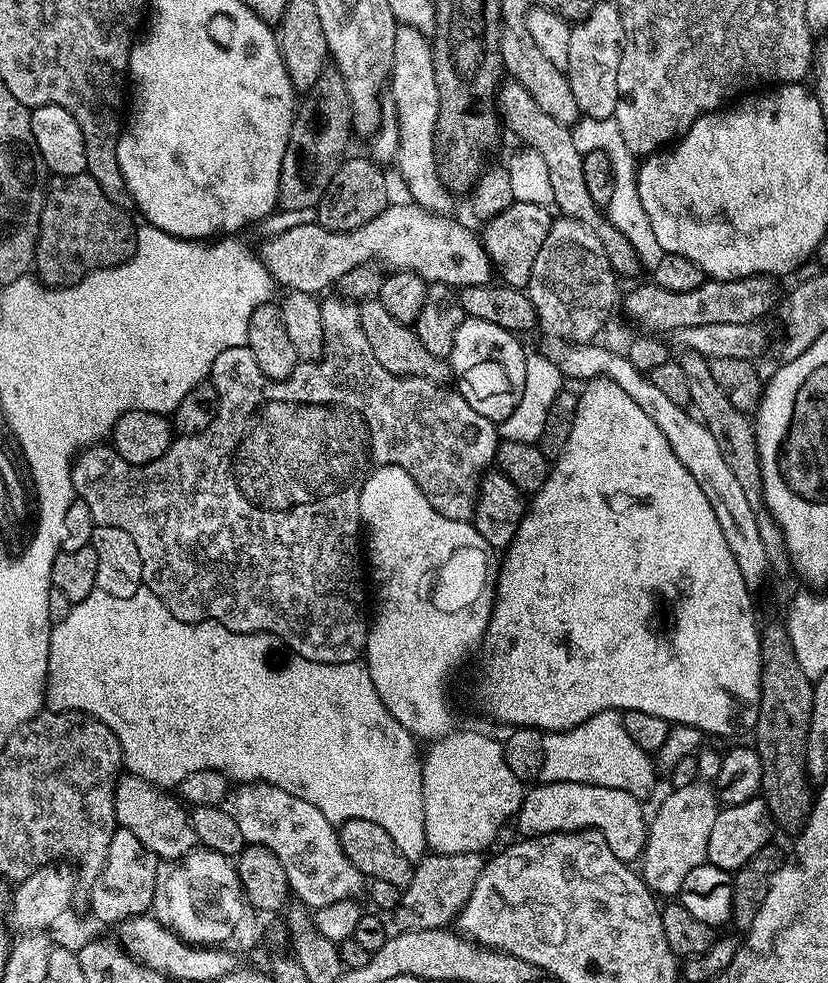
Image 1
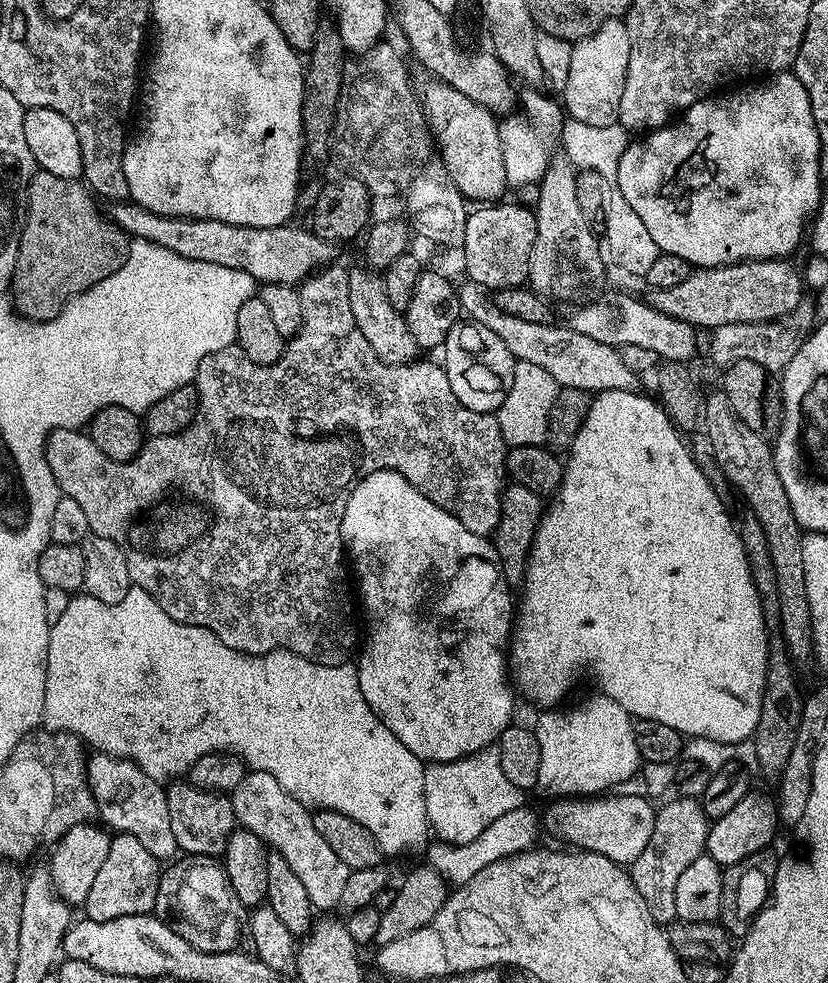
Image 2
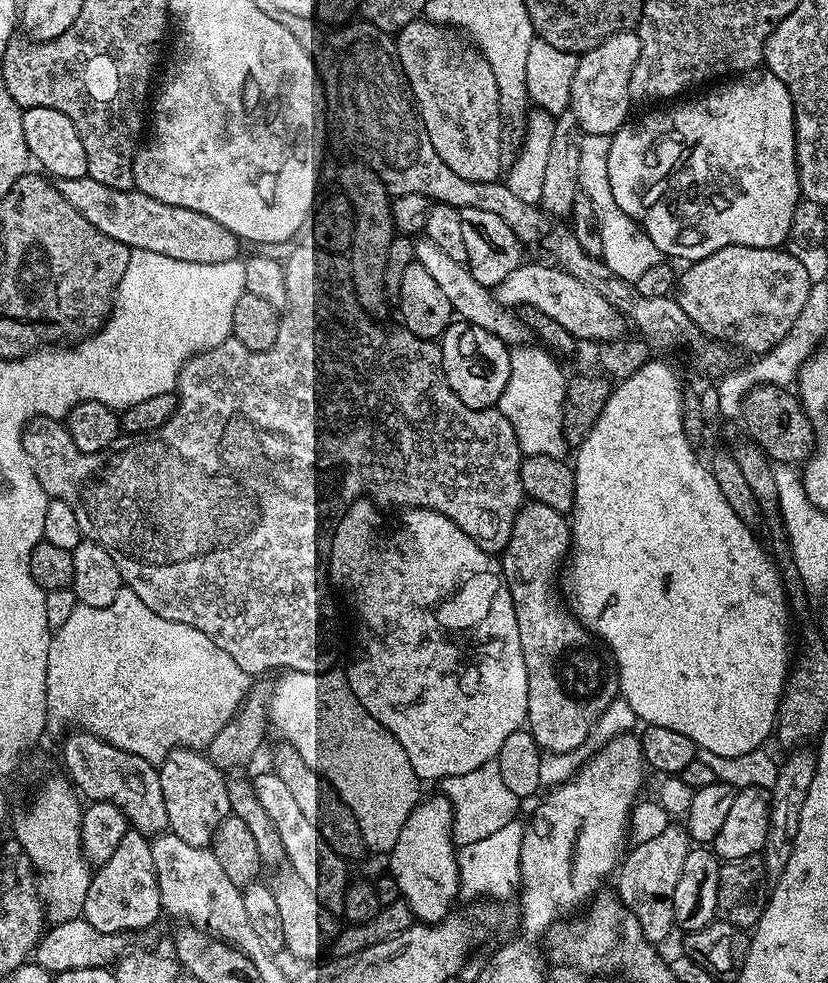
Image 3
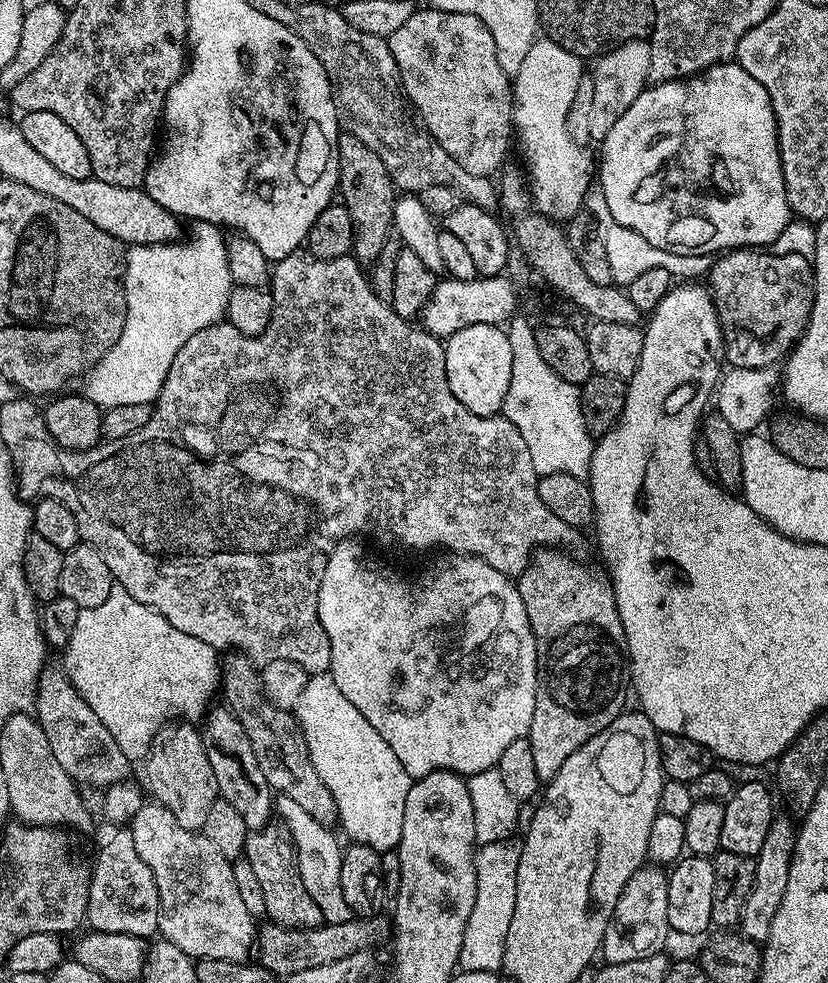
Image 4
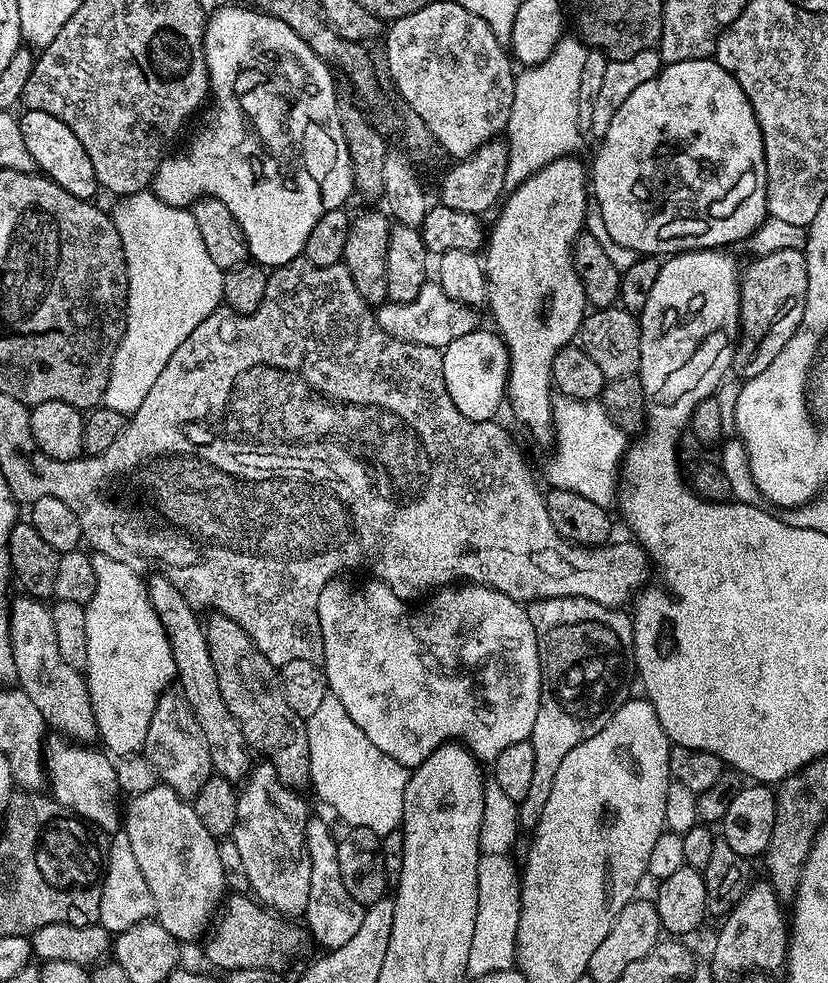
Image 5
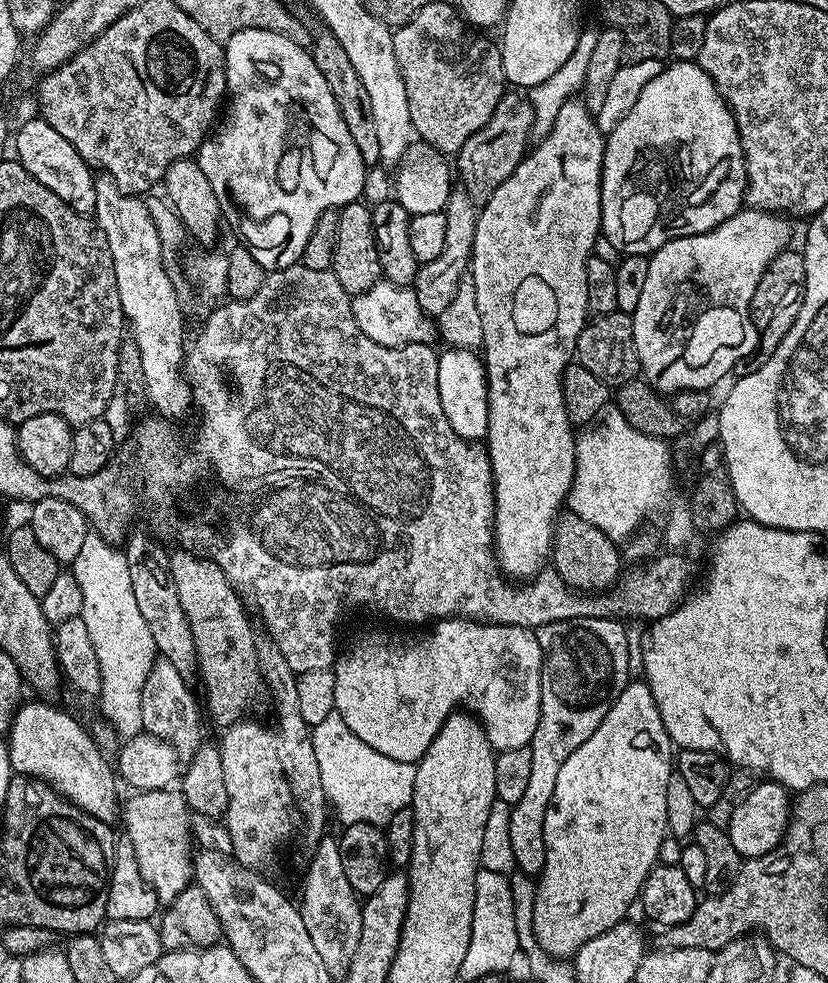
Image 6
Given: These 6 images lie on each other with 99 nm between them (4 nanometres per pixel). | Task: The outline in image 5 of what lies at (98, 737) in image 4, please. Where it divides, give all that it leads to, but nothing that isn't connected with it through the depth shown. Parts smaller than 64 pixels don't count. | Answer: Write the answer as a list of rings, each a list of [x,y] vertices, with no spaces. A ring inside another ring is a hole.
[[[19,595],[11,597],[8,610],[10,646],[16,667],[15,683],[24,691],[26,698],[38,706],[45,725],[53,733],[67,736],[78,744],[91,745],[98,733],[85,673],[62,659],[51,607],[34,596]]]

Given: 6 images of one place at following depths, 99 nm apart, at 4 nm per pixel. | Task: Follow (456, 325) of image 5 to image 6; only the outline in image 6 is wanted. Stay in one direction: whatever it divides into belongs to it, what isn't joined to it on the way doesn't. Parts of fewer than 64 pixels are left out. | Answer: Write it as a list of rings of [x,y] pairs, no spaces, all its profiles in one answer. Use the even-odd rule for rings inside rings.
[[[386,279],[370,286],[362,294],[352,297],[352,313],[354,322],[370,342],[378,342],[378,346],[401,348],[407,344],[431,344],[438,340],[438,328],[433,317],[422,310],[416,297],[416,289],[402,284],[391,284]]]

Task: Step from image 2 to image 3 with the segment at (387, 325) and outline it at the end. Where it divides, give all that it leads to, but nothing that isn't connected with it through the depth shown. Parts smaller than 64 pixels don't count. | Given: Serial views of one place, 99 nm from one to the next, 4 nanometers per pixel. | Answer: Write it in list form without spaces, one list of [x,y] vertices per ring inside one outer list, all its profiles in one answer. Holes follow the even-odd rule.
[[[351,162],[340,172],[339,191],[348,199],[354,210],[354,238],[350,249],[352,281],[358,302],[365,312],[377,314],[390,300],[386,290],[386,254],[393,236],[397,235],[396,224],[392,218],[392,197],[386,186],[365,164]]]

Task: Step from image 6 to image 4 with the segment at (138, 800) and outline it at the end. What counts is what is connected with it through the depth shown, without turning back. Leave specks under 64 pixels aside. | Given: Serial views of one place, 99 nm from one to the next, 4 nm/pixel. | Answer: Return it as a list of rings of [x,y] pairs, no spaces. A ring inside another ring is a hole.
[[[146,802],[128,825],[134,839],[134,846],[146,866],[154,874],[159,896],[159,935],[178,946],[193,960],[218,960],[245,963],[254,950],[256,920],[243,904],[235,883],[233,863],[219,853],[215,845],[202,832],[186,830],[179,825],[170,810],[158,802]]]

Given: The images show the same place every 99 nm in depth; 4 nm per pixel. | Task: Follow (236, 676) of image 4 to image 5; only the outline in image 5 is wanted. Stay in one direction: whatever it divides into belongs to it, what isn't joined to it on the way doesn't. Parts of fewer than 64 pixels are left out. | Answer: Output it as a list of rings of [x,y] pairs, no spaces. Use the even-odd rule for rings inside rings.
[[[212,614],[207,618],[209,620],[206,620],[204,633],[210,650],[210,662],[214,662],[214,670],[218,673],[218,690],[222,690],[222,698],[226,702],[226,707],[230,710],[230,714],[234,714],[249,749],[253,753],[261,752],[264,755],[261,757],[274,766],[276,777],[282,783],[287,784],[290,788],[303,789],[303,784],[307,785],[310,780],[308,775],[310,766],[308,725],[301,716],[294,714],[294,710],[290,710],[290,702],[286,702],[284,697],[277,665],[271,664],[266,654],[258,650],[258,646],[246,634],[246,630],[238,626],[238,622],[219,614]]]

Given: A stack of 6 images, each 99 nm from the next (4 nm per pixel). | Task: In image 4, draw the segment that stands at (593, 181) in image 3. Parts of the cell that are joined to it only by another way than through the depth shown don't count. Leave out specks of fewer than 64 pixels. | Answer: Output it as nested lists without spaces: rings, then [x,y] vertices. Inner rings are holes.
[[[592,186],[588,189],[584,203],[588,213],[596,219],[600,227],[602,243],[606,246],[606,262],[610,262],[613,285],[627,286],[630,282],[634,282],[634,278],[640,277],[645,270],[654,270],[658,266],[670,270],[680,278],[707,277],[710,267],[709,257],[679,256],[670,254],[666,250],[658,250],[658,246],[650,246],[650,242],[646,242],[646,238],[642,238],[640,234],[634,234],[634,230],[614,222],[614,214],[610,214],[610,206],[606,206],[606,194],[602,194],[599,186]]]

